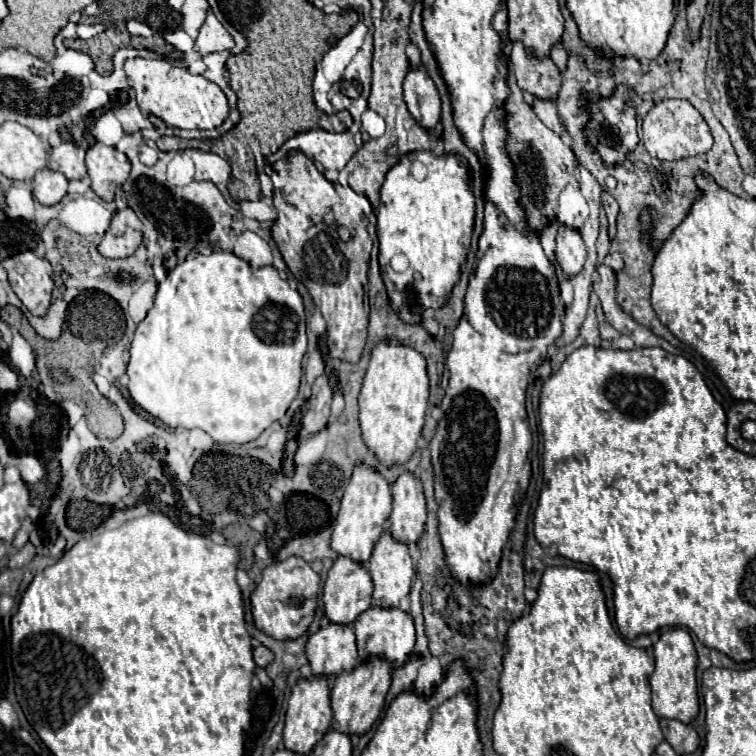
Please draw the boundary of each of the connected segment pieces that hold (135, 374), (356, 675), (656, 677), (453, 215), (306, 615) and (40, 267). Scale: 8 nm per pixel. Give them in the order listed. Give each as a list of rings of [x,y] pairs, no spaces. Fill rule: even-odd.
[[[216,251],[210,255],[190,255],[184,263],[180,263],[174,271],[168,271],[168,277],[158,285],[156,299],[146,319],[138,323],[138,329],[130,347],[130,363],[128,363],[128,391],[132,399],[146,409],[152,417],[160,419],[168,427],[186,427],[186,429],[204,429],[216,443],[248,443],[270,427],[274,421],[284,417],[288,405],[298,395],[298,385],[302,377],[302,357],[306,353],[306,323],[304,323],[304,303],[298,291],[290,289],[290,285],[278,275],[274,267],[252,269],[244,259],[234,253]]]
[[[370,659],[368,663],[358,665],[354,671],[340,673],[340,677],[336,677],[330,691],[330,707],[334,711],[336,731],[346,735],[364,735],[370,731],[384,707],[388,687],[392,683],[390,671],[392,669],[384,659]]]
[[[680,627],[662,631],[658,643],[654,645],[654,659],[656,659],[656,669],[650,677],[654,713],[658,717],[690,723],[700,709],[698,689],[696,689],[696,649],[690,633]]]
[[[430,151],[408,153],[388,171],[380,191],[380,205],[375,213],[377,236],[380,239],[380,271],[386,293],[392,301],[392,309],[400,317],[400,321],[420,325],[424,321],[426,309],[440,309],[442,305],[446,305],[456,283],[454,275],[460,275],[460,265],[466,261],[474,229],[474,195],[468,185],[468,169],[456,155],[436,157]],[[416,161],[424,165],[424,177],[412,175],[412,165]]]
[[[288,557],[268,565],[250,597],[256,627],[274,639],[296,639],[304,635],[316,613],[318,589],[320,575],[302,557]]]
[[[24,251],[4,259],[2,265],[8,273],[8,281],[14,293],[24,303],[24,307],[32,315],[42,317],[50,307],[50,297],[54,289],[50,263],[34,255],[32,251]]]

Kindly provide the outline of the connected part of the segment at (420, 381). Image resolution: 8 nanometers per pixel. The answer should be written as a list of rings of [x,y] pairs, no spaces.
[[[378,343],[360,391],[360,429],[366,447],[384,467],[404,465],[418,449],[429,398],[426,359],[404,345]]]

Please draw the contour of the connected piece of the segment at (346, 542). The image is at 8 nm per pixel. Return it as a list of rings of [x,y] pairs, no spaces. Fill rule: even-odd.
[[[358,465],[354,469],[354,475],[344,491],[342,497],[342,505],[340,505],[340,513],[332,531],[332,551],[336,551],[338,555],[344,555],[356,563],[366,565],[372,549],[376,545],[376,541],[380,539],[380,535],[386,529],[386,521],[390,517],[390,509],[392,509],[392,487],[386,483],[386,479],[374,471],[372,467],[366,465]]]

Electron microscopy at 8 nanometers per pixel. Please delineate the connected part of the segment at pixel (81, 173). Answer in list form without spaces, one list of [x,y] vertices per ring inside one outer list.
[[[64,141],[62,145],[50,149],[48,155],[48,167],[54,171],[64,173],[70,181],[72,179],[84,179],[86,177],[86,165],[84,165],[84,149]]]

